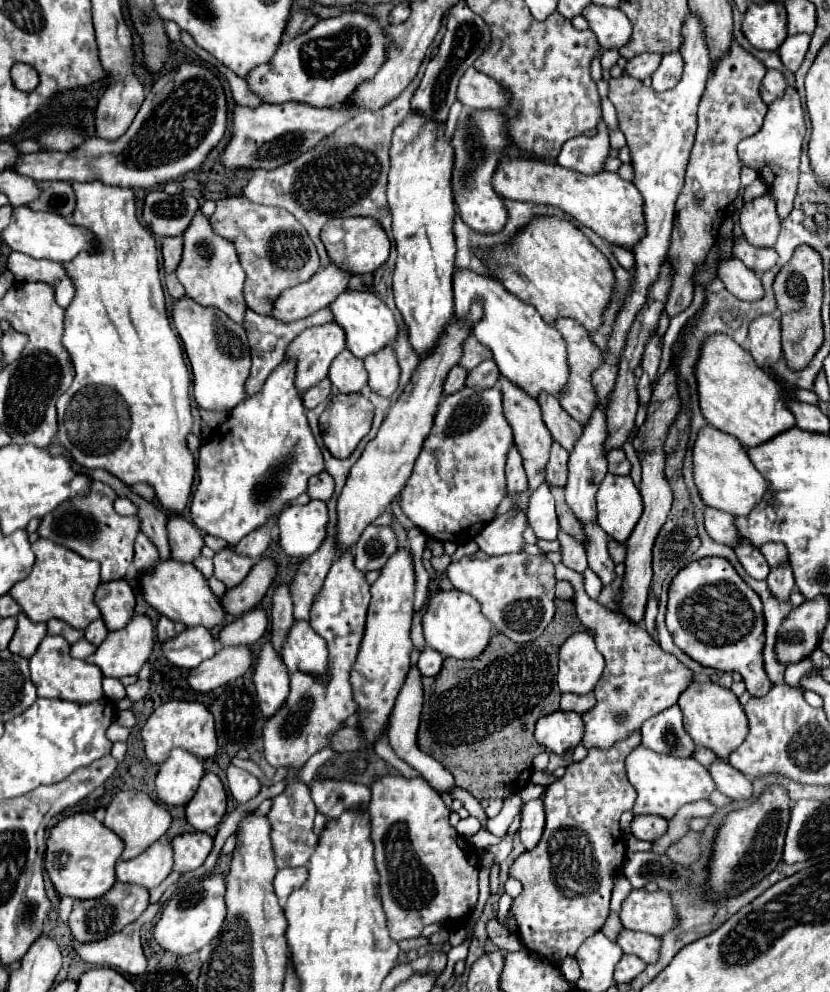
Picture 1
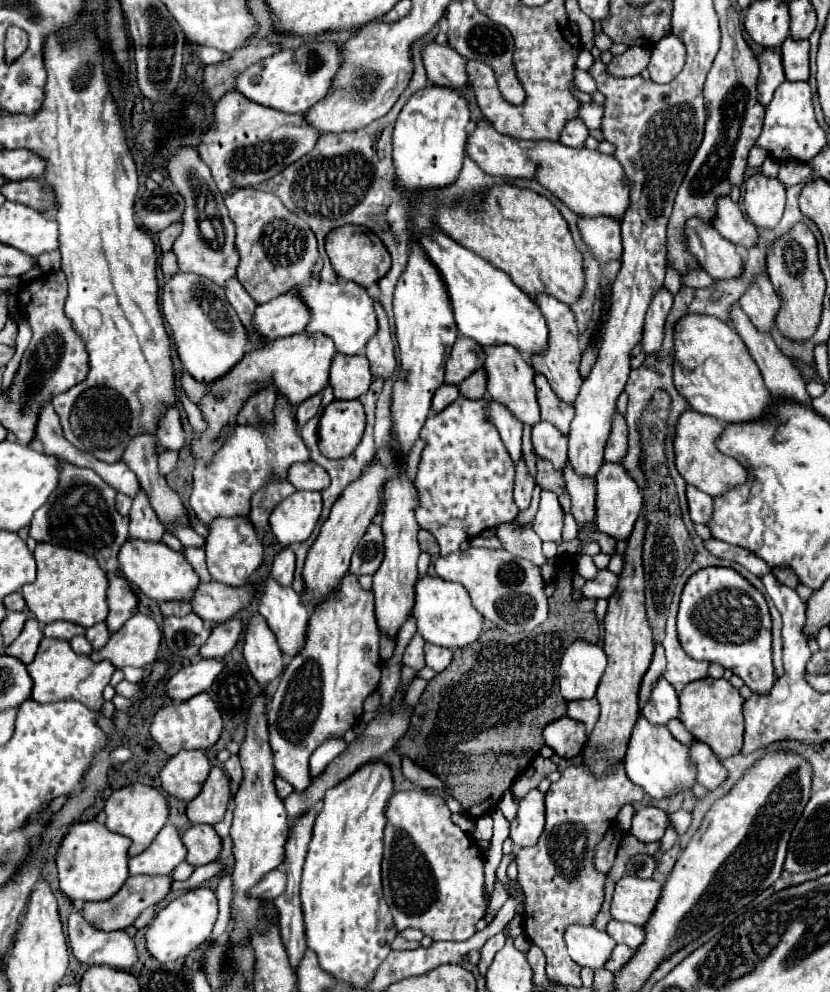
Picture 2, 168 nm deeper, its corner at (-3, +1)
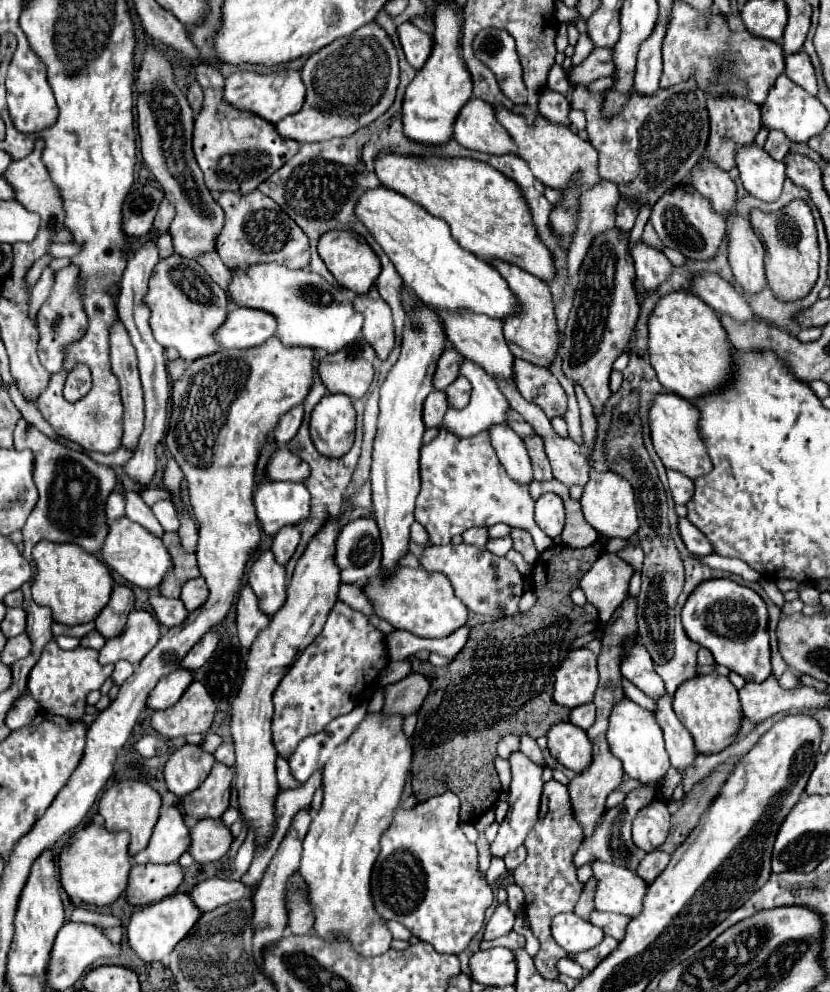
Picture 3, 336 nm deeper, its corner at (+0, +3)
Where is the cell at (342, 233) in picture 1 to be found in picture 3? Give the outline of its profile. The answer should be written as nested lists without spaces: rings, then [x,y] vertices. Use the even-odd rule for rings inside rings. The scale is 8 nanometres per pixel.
[[[331,230],[331,232],[327,232],[327,234],[321,236],[317,252],[323,258],[323,262],[329,268],[329,272],[335,276],[335,280],[343,288],[353,290],[355,294],[367,294],[369,288],[373,286],[373,282],[379,276],[381,262],[377,258],[377,254],[371,250],[371,246],[367,246],[367,242],[361,242],[353,234],[343,234],[341,230]]]

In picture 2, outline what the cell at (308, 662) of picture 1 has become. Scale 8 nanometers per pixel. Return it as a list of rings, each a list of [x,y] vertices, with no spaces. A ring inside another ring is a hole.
[[[268,576],[258,612],[276,634],[282,652],[296,656],[302,650],[308,624],[308,610],[302,606],[300,596],[290,586],[282,586]]]

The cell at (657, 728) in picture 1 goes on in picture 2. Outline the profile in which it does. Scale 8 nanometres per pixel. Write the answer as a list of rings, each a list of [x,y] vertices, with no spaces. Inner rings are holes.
[[[658,678],[652,684],[652,692],[646,706],[642,708],[642,714],[650,722],[662,726],[666,726],[672,718],[678,718],[678,694],[664,678]]]

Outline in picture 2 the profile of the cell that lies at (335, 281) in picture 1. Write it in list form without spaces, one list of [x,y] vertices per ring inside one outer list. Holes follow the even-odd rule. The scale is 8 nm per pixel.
[[[286,292],[264,304],[258,304],[252,324],[258,336],[274,340],[300,334],[302,328],[306,328],[306,320],[310,320],[310,316],[306,316],[306,308],[302,308],[302,304],[298,304],[298,300]]]

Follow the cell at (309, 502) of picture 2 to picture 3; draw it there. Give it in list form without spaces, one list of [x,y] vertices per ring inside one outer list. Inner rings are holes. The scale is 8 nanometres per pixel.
[[[261,482],[255,490],[253,504],[263,532],[275,536],[283,526],[297,526],[307,520],[311,496],[303,484]]]

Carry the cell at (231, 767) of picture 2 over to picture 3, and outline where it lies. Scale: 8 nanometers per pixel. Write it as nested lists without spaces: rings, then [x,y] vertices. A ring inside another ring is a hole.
[[[225,740],[217,750],[215,750],[215,760],[225,764],[225,766],[233,766],[235,764],[235,750],[233,750],[233,742]]]

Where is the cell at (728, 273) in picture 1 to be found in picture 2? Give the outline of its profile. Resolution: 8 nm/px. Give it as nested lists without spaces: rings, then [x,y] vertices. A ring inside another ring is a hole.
[[[688,218],[684,224],[686,248],[712,278],[740,276],[742,256],[738,248],[720,236],[720,232],[700,218]]]

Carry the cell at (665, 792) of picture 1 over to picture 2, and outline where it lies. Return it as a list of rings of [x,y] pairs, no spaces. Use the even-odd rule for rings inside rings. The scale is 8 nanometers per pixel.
[[[640,716],[636,720],[636,726],[632,730],[628,750],[626,750],[626,758],[624,758],[624,768],[626,768],[628,778],[634,784],[638,784],[640,788],[644,788],[644,792],[650,794],[656,800],[668,798],[668,796],[672,796],[680,790],[694,786],[694,768],[688,760],[686,746],[682,742],[678,742],[668,732],[666,726],[652,724],[644,716]]]

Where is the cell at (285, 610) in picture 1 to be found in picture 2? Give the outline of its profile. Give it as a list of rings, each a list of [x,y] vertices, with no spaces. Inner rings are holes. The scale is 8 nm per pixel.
[[[284,548],[276,554],[274,564],[272,564],[272,576],[280,584],[292,584],[292,576],[294,576],[294,550],[292,548]]]

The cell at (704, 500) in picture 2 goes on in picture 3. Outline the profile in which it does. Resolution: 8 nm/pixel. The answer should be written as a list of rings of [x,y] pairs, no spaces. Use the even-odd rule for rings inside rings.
[[[667,470],[667,476],[669,476],[669,488],[671,488],[675,504],[685,506],[693,498],[693,494],[695,494],[693,480],[683,476],[681,472],[673,472],[673,470]]]

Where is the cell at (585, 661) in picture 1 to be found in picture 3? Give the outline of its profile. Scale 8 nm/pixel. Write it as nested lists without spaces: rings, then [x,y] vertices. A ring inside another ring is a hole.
[[[575,648],[567,654],[555,674],[553,700],[575,708],[593,700],[597,688],[597,656],[589,648]]]

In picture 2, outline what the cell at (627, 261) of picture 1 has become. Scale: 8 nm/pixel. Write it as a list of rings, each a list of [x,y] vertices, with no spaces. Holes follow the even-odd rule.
[[[578,216],[578,230],[594,258],[604,264],[622,256],[620,222],[610,216]]]

